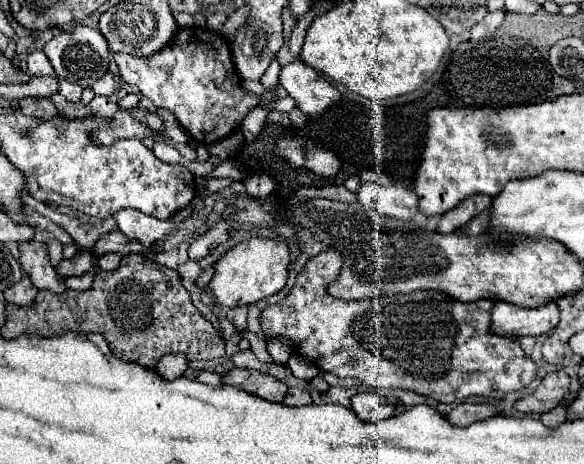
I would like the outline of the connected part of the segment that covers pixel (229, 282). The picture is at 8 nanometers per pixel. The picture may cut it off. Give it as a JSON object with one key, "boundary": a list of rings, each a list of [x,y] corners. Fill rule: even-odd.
{"boundary":[[[249,239],[229,249],[217,263],[209,281],[209,289],[223,307],[245,307],[259,299],[279,293],[287,283],[287,265],[291,261],[289,249],[273,239]]]}

